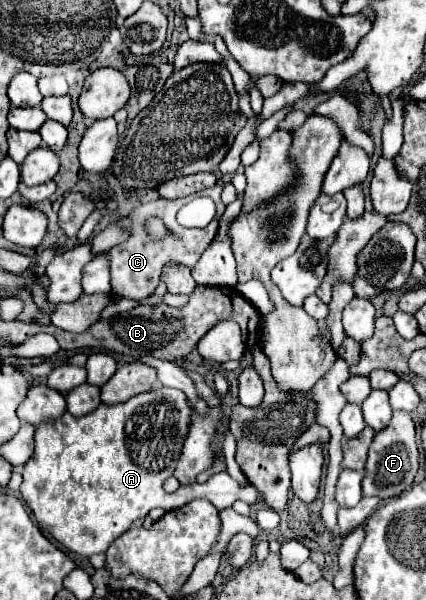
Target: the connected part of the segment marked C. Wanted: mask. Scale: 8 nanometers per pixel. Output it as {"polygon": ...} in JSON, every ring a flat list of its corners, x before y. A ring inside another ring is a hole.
{"polygon":[[215,185,211,189,205,189,201,191,201,195,207,195,215,201,215,207,217,207,217,213,215,213,215,219,203,227,203,229,187,229,187,227,181,227,177,223,177,211,189,203,193,197,183,197,183,199,177,199,177,201,165,201,165,199,157,199,157,201,151,201,151,203,145,203,141,207,137,207,129,219,131,219,131,237,115,247,111,247,111,251,103,251,103,255,109,257,109,267,111,267,111,287,113,287,113,293,119,295,119,297,127,297,127,299,133,299,133,301,139,301,143,297,149,297,155,287,159,285,159,273,161,273,161,267,169,261,173,263,179,263,183,267,189,267,193,269,199,261,199,257,203,255,205,247,213,241,215,233,217,233,217,219,223,215,225,211,225,205,221,201,221,191,223,191,223,185],[147,217,159,217,163,219,163,223,167,223,167,229,175,235,175,237,167,237,159,243,151,243,147,237,141,235,141,219,147,219]]}

